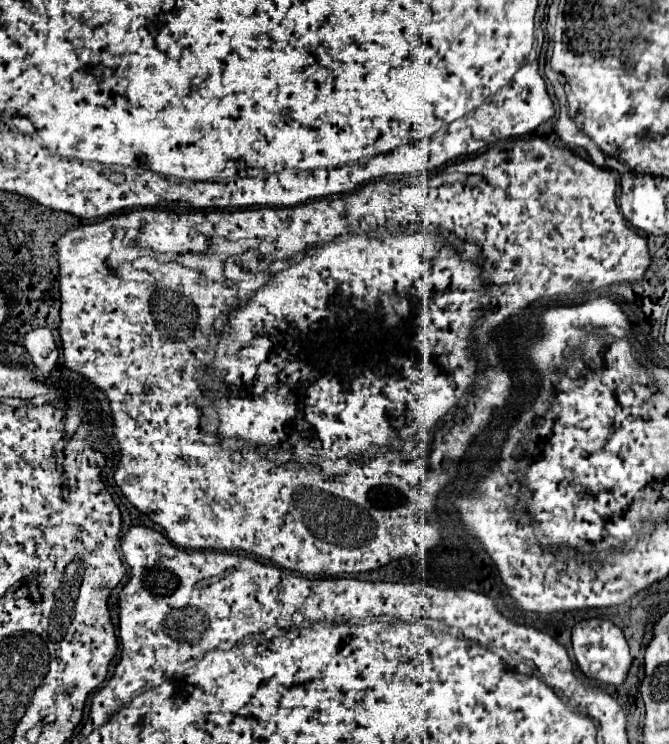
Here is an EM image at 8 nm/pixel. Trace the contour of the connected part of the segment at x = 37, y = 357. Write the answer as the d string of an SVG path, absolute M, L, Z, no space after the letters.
M46 326L36 328L24 336L24 344L26 344L34 364L38 366L38 370L48 374L58 360L58 348L56 348L52 330Z

